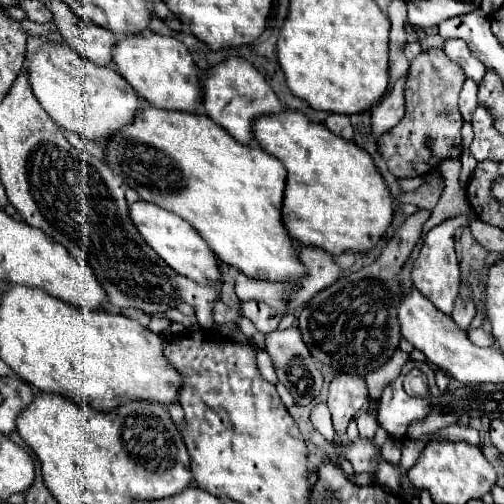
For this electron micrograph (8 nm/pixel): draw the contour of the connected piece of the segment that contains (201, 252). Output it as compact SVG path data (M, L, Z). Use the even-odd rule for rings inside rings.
M135 201L133 205L129 205L129 217L135 225L135 229L139 231L139 235L143 237L143 241L147 241L147 245L179 275L185 275L193 281L201 281L201 283L213 283L221 277L219 273L219 261L215 257L215 253L211 251L211 247L199 237L199 233L187 225L187 221L183 221L177 215L171 215L167 209L159 207L159 205L151 205L145 201Z

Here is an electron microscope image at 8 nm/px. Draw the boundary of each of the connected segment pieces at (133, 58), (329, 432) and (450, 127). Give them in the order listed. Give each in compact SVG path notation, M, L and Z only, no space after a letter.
M153 31L125 35L113 49L113 65L119 75L123 75L125 81L137 91L137 95L153 107L195 111L197 103L201 101L201 81L197 67L187 47L173 37Z
M319 403L311 409L311 423L313 427L325 437L325 439L331 439L335 441L335 429L333 429L333 423L329 421L329 409L325 403Z
M427 49L411 61L411 71L409 71L407 85L405 85L405 117L401 119L399 125L395 125L389 133L385 133L379 143L379 153L395 177L421 177L425 173L431 173L441 159L459 159L461 157L463 119L461 119L459 107L457 107L457 99L459 99L459 91L461 91L461 85L465 79L467 77L465 77L463 69L457 63L449 61L445 57L443 49Z

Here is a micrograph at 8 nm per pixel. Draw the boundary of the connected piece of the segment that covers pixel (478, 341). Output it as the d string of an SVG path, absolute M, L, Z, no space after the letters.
M469 329L469 339L473 341L473 345L479 345L479 347L487 347L487 345L493 345L493 337L489 331L485 329Z

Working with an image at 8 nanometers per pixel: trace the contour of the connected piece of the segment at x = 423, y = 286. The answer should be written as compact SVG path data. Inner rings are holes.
M457 215L457 217L451 217L439 225L435 225L427 237L425 237L425 243L421 247L421 253L413 265L413 271L411 271L411 277L413 277L413 285L425 293L425 297L437 307L441 309L445 315L451 315L453 311L453 305L455 305L455 297L459 295L459 285L461 285L461 279L459 279L459 263L457 263L457 257L455 257L455 249L453 249L453 243L455 243L455 231L459 227L469 227L471 225L471 219L469 215Z

